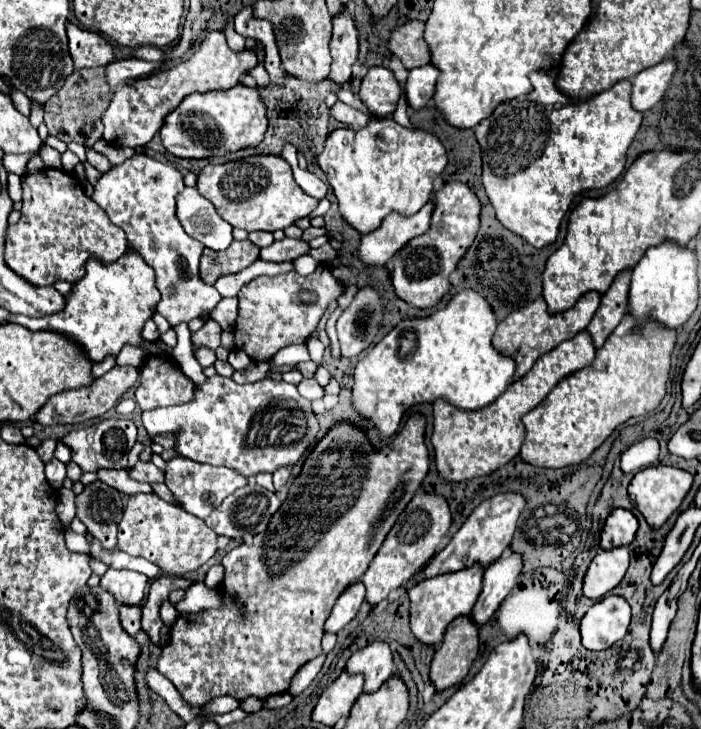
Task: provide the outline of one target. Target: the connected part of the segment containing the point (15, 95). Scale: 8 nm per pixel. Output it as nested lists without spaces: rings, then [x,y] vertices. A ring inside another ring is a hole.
[[[11,88],[11,100],[13,100],[13,104],[15,104],[15,108],[23,114],[23,116],[29,116],[29,112],[31,112],[31,100],[23,94],[23,92],[19,92],[19,90],[15,90],[15,88]]]

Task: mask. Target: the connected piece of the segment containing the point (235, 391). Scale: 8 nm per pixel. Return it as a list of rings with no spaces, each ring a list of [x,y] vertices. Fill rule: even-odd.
[[[219,374],[207,378],[203,384],[197,384],[195,398],[191,402],[143,412],[143,426],[149,434],[173,434],[173,450],[177,452],[177,456],[201,464],[225,466],[239,472],[245,478],[257,476],[261,472],[273,474],[283,466],[295,466],[305,456],[305,452],[317,444],[319,434],[319,422],[313,414],[311,402],[297,392],[297,386],[275,378],[265,378],[255,384],[241,386],[235,384],[231,378],[223,378]]]

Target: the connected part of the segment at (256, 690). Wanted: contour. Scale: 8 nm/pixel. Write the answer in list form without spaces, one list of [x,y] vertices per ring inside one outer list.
[[[413,414],[405,426],[397,432],[397,436],[383,448],[383,450],[375,450],[365,432],[357,430],[353,424],[337,424],[333,430],[329,430],[329,434],[315,446],[315,450],[307,456],[307,460],[303,462],[301,474],[293,480],[291,488],[289,488],[289,496],[287,500],[281,504],[281,508],[277,510],[277,514],[271,518],[271,522],[267,524],[267,528],[253,538],[253,544],[241,544],[239,548],[233,548],[231,552],[225,554],[223,558],[223,568],[225,568],[225,578],[219,586],[219,590],[223,592],[223,606],[221,608],[205,608],[197,614],[179,614],[177,620],[173,622],[173,626],[169,628],[169,642],[161,648],[161,656],[157,660],[157,670],[169,678],[173,682],[173,686],[179,690],[179,694],[191,704],[191,706],[205,706],[209,700],[213,700],[215,696],[233,696],[235,700],[243,700],[247,696],[255,696],[259,700],[265,700],[267,696],[273,694],[283,694],[289,690],[289,684],[293,680],[293,676],[297,674],[297,670],[307,664],[309,660],[317,658],[323,654],[321,648],[321,638],[323,638],[323,624],[331,614],[331,608],[335,604],[335,600],[341,596],[343,590],[347,590],[351,584],[359,582],[361,576],[365,574],[365,570],[369,568],[371,560],[375,558],[377,550],[381,548],[387,532],[391,530],[391,526],[395,524],[395,520],[399,518],[399,514],[405,510],[405,506],[409,504],[409,500],[413,498],[413,494],[417,492],[417,488],[421,486],[423,478],[429,472],[429,454],[427,454],[427,446],[425,446],[425,418],[421,414]]]

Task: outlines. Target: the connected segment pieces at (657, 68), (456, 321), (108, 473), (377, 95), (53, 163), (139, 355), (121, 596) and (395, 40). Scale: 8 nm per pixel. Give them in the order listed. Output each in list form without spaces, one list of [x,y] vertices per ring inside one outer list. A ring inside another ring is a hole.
[[[665,60],[661,64],[655,64],[651,68],[645,68],[633,78],[633,90],[631,90],[631,106],[637,112],[645,112],[653,108],[657,102],[663,100],[665,90],[669,88],[669,82],[675,74],[675,60]]]
[[[463,290],[463,292],[455,294],[455,296],[451,298],[451,302],[449,302],[443,310],[433,312],[433,314],[427,316],[427,318],[401,320],[379,344],[375,344],[373,348],[367,350],[367,354],[363,356],[363,360],[357,362],[355,382],[353,382],[353,408],[359,412],[359,416],[361,416],[363,420],[369,420],[369,422],[375,426],[375,430],[379,432],[379,440],[393,436],[393,434],[397,432],[397,428],[399,428],[405,412],[407,412],[411,406],[415,406],[415,404],[425,404],[425,402],[431,404],[431,402],[435,402],[435,400],[441,398],[441,400],[449,402],[451,406],[455,406],[455,408],[459,408],[459,410],[479,410],[479,408],[485,408],[487,404],[495,402],[495,400],[507,390],[507,386],[511,384],[513,372],[515,372],[515,366],[513,366],[515,362],[513,362],[511,358],[501,356],[499,352],[495,352],[495,348],[493,348],[493,344],[491,344],[491,338],[493,338],[493,334],[495,334],[495,328],[497,328],[497,318],[495,318],[495,314],[491,312],[491,306],[489,306],[487,300],[483,300],[483,296],[481,296],[479,292],[475,292],[475,290]]]
[[[99,470],[97,472],[99,480],[105,482],[107,486],[115,488],[117,492],[121,494],[127,494],[127,496],[135,496],[135,494],[147,494],[151,492],[151,486],[149,484],[143,484],[143,482],[135,482],[127,470]]]
[[[373,66],[361,82],[359,96],[371,116],[387,118],[397,108],[397,102],[401,98],[401,86],[391,70],[383,66]]]
[[[45,143],[42,144],[40,157],[47,168],[62,169],[61,154]]]
[[[123,348],[123,352],[119,352],[117,356],[117,366],[135,366],[141,368],[145,360],[145,352],[139,348]]]
[[[109,568],[101,578],[101,586],[107,588],[115,596],[115,600],[125,606],[141,606],[141,602],[145,600],[147,582],[149,578],[139,572],[115,568]]]
[[[419,20],[397,26],[387,40],[387,48],[403,62],[407,70],[429,64],[429,52],[423,40],[423,22]]]

